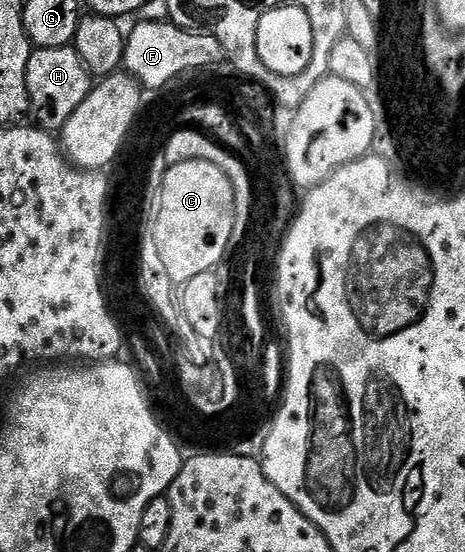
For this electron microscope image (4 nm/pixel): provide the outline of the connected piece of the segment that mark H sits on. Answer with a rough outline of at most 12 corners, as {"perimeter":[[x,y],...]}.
{"perimeter":[[70,45],[35,48],[28,110],[58,131],[84,103],[92,74]]}

